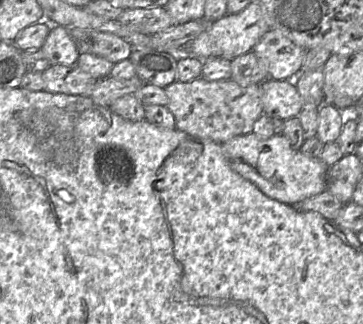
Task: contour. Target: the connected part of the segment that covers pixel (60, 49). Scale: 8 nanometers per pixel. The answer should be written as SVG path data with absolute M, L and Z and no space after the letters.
M61 25L51 26L40 49L51 65L74 65L80 55L68 28Z

